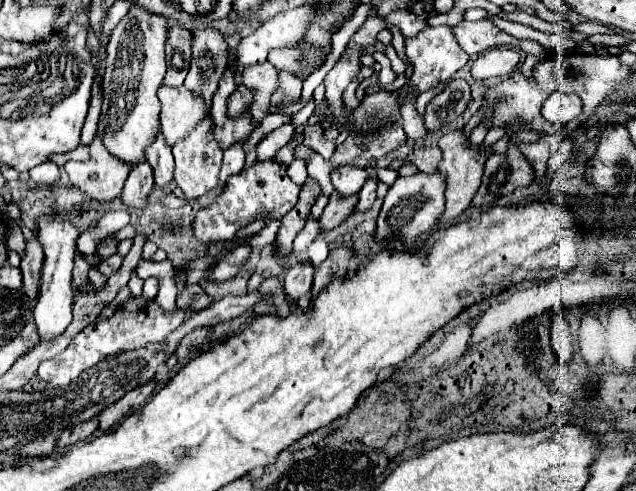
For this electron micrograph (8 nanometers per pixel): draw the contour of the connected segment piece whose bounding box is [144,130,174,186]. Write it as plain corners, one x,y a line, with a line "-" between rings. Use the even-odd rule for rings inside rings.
160,130
156,134
156,140
148,146
148,152
144,152
144,158
152,166
154,180
158,186
166,186
172,182
172,176
174,176
172,148
164,144
164,136
160,136

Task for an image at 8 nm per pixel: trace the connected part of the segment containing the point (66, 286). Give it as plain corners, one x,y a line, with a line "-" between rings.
42,216
40,218
40,234
38,240
44,248
44,266
42,266
42,284
40,296
34,306
34,320
38,326
40,340
52,340
54,336
62,334
66,326
72,322
72,266
76,254
76,238
78,228
66,216

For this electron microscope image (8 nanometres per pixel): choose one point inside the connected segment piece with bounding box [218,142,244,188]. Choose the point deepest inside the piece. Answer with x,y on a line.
233,157

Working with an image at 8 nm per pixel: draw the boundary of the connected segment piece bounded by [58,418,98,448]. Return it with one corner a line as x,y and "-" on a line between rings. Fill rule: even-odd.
98,418
88,420
88,422
84,422
84,424
70,426
70,428
66,428
66,430
60,434
60,438
58,438
58,448
66,448
66,446
70,446
70,444
82,442
82,440
86,440
88,436
92,436
96,430
98,430

